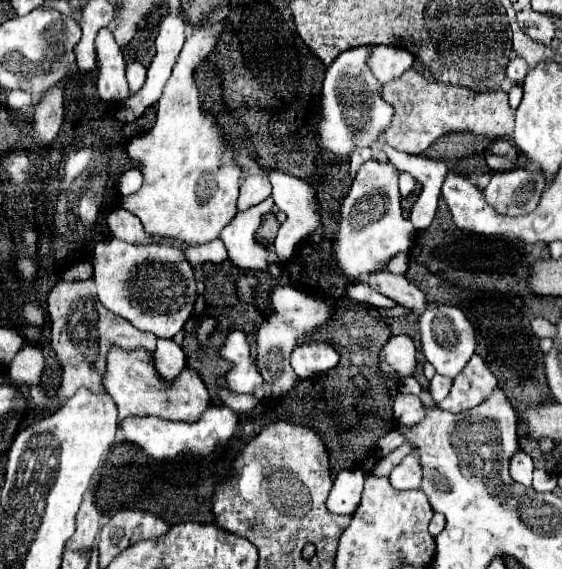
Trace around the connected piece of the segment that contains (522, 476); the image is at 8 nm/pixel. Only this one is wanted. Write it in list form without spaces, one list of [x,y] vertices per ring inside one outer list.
[[[522,450],[510,460],[510,474],[512,474],[512,478],[516,482],[524,484],[526,488],[532,486],[532,470],[534,470],[532,458],[526,452],[522,452]]]

